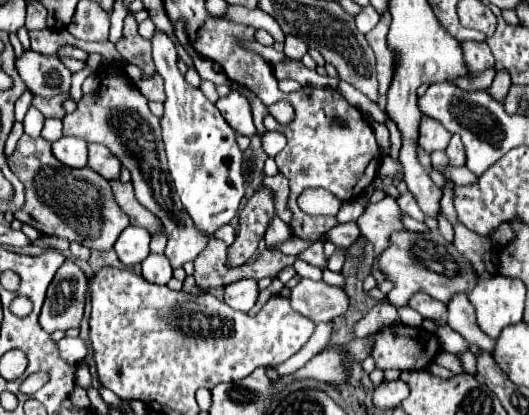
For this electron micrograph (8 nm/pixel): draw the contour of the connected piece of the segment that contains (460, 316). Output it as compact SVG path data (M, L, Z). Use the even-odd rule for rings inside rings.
M456 293L448 303L448 321L454 331L460 331L464 339L468 339L472 345L478 345L484 351L492 351L494 339L488 339L478 327L476 327L476 315L474 307L468 301L466 293Z

